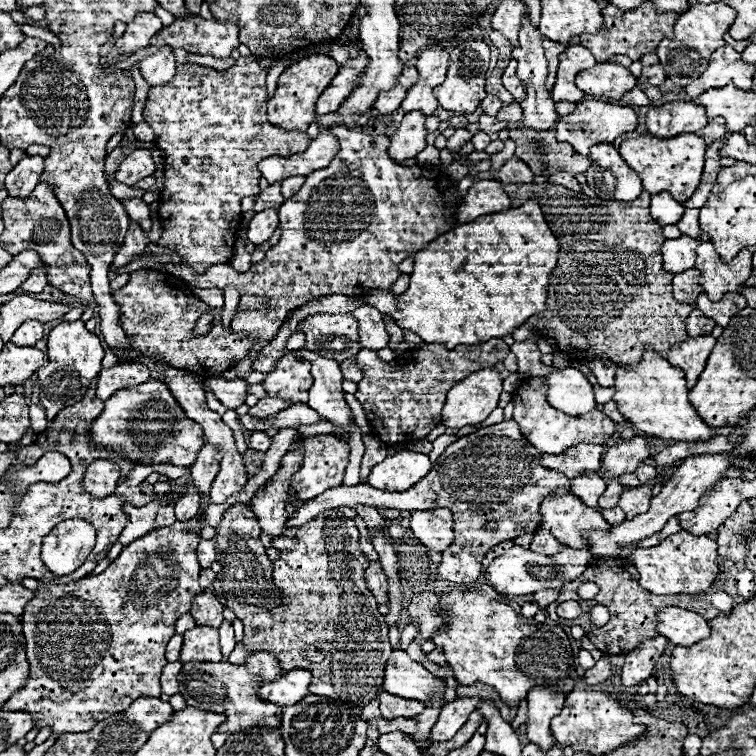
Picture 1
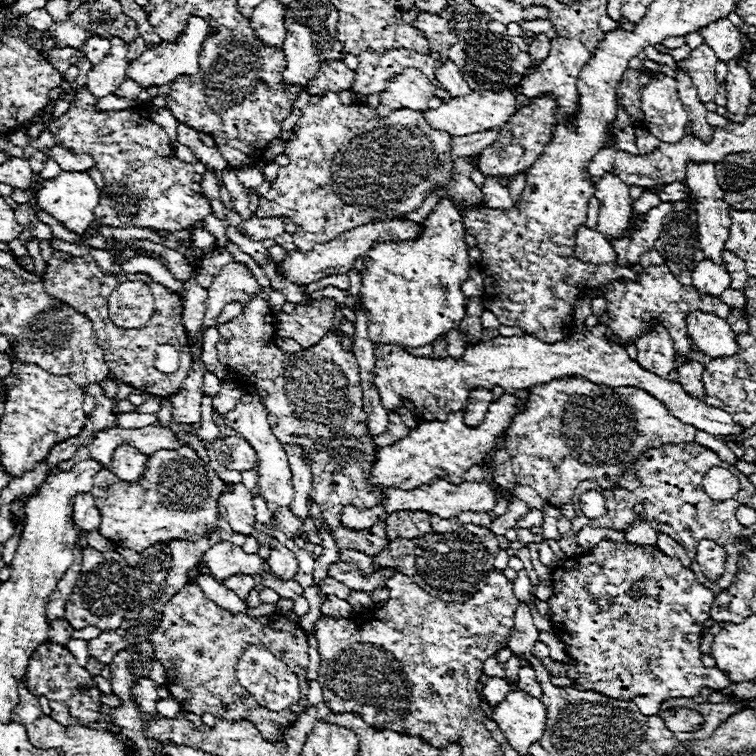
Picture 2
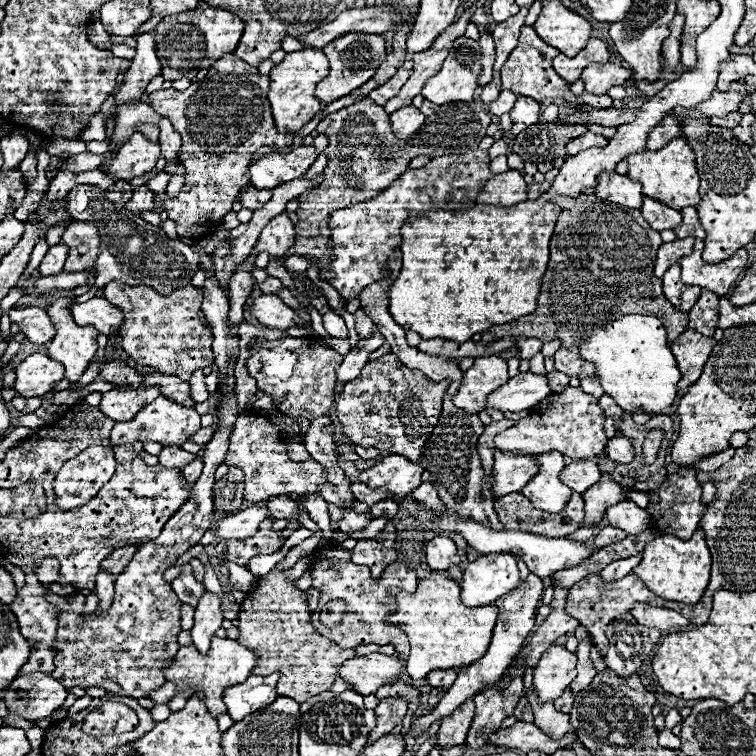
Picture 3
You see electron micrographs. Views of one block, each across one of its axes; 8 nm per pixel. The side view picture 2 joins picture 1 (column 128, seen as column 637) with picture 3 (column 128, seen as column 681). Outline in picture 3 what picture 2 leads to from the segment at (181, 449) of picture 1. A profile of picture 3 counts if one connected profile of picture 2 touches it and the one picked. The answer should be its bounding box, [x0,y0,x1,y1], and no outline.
[110,396,200,446]

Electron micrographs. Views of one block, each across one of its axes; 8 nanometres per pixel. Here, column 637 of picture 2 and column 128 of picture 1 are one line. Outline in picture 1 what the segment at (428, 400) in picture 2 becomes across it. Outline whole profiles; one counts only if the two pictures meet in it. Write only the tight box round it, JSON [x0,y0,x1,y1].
[96,362,150,400]

